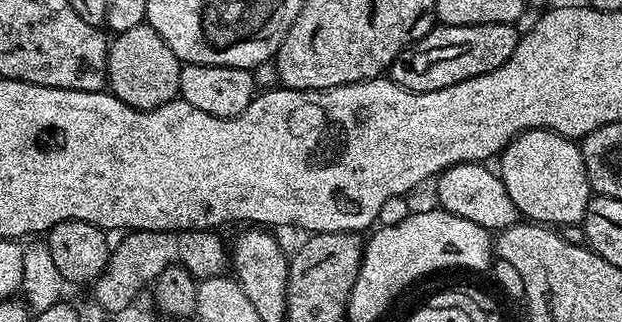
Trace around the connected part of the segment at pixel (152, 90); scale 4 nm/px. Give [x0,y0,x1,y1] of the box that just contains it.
[106,24,183,109]

